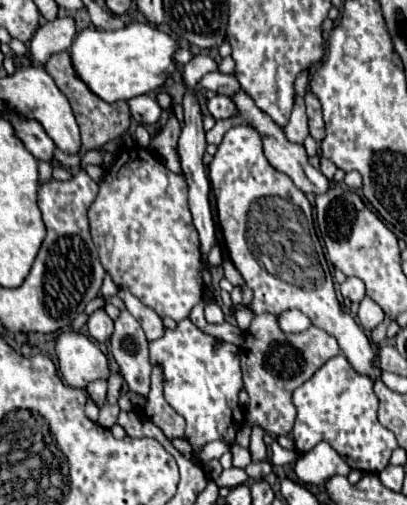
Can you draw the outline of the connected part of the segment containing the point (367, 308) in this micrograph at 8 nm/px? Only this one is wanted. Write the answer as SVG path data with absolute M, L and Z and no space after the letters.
M364 297L364 299L360 301L358 317L360 317L360 325L370 331L370 329L374 329L378 323L384 321L384 311L382 311L382 307L378 307L378 303L374 303L370 297Z

